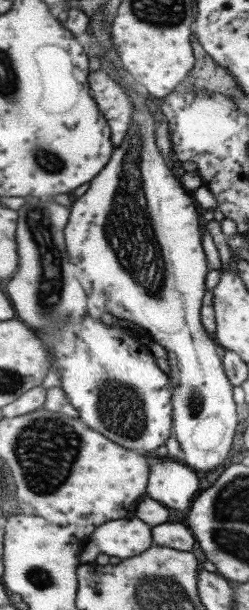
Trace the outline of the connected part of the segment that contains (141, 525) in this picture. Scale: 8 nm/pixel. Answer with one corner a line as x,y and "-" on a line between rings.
135,516
105,522
91,535
80,554
80,561
93,563
100,554
108,554
116,561
136,557
155,544
152,526

